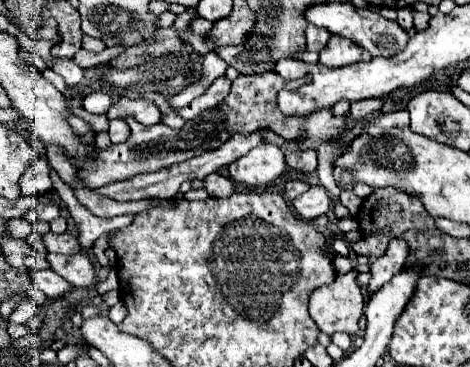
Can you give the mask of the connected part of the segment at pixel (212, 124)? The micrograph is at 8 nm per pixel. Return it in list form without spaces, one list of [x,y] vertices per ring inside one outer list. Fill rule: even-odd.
[[[209,110],[209,114],[203,112],[203,114],[195,116],[193,120],[187,120],[181,130],[173,130],[165,124],[143,126],[131,118],[131,136],[123,144],[111,146],[109,150],[97,150],[99,158],[93,164],[85,164],[83,170],[79,172],[79,178],[83,180],[83,184],[87,184],[91,188],[101,188],[111,182],[133,178],[135,174],[155,172],[155,170],[189,160],[189,158],[181,158],[181,150],[183,152],[189,150],[189,152],[193,152],[193,156],[197,156],[197,154],[203,154],[205,150],[219,148],[225,140],[229,140],[225,124],[211,110]]]

